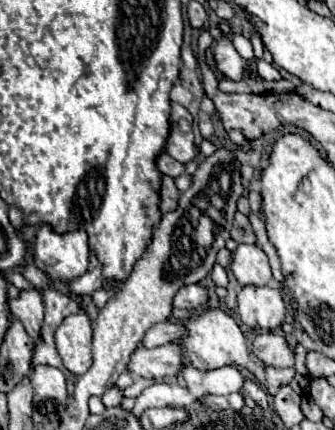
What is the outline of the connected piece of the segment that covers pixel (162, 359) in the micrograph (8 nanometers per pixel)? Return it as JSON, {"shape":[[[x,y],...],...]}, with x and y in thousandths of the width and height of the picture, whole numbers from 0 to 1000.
{"shape":[[[519,798],[466,812],[412,807],[388,830],[382,863],[436,881],[484,886],[496,877],[519,877],[543,858],[543,844],[549,844],[543,821]]]}

